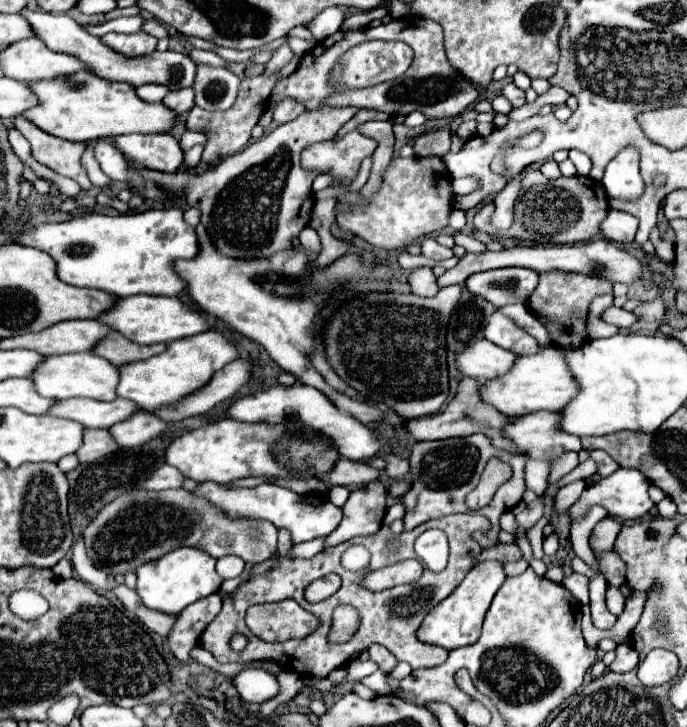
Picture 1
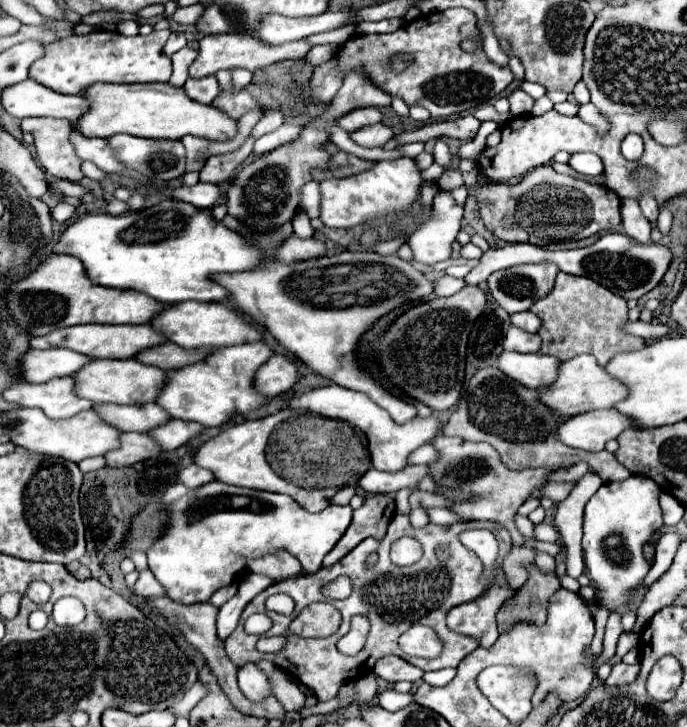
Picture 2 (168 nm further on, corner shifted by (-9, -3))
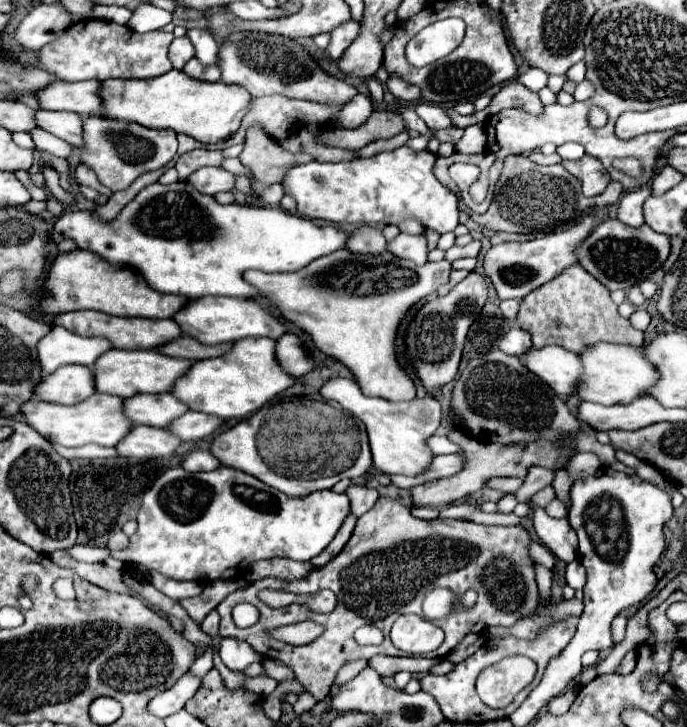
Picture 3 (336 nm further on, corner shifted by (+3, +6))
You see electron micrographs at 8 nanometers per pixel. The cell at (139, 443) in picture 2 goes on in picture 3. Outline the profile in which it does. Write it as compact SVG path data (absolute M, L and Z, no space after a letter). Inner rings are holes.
M136 425L132 433L120 441L118 455L122 457L138 457L138 459L156 459L156 457L170 457L178 445L180 437L170 433L168 429L160 427L146 427L146 425Z

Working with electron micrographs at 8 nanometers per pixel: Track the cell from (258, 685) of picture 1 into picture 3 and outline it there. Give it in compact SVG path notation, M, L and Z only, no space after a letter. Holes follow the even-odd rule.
M230 637L220 639L218 655L220 655L222 663L224 663L228 669L232 669L232 671L244 671L250 663L262 661L260 653L256 653L256 651L252 649L252 645L248 645L246 641L230 639Z

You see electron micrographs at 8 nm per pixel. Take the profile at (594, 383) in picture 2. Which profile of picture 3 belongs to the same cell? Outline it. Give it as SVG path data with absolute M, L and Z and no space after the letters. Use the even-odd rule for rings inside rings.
M598 343L596 347L584 349L580 355L584 361L584 377L580 381L578 397L582 401L594 401L604 405L630 403L642 397L658 379L658 369L646 359L644 347L620 345L620 343Z

